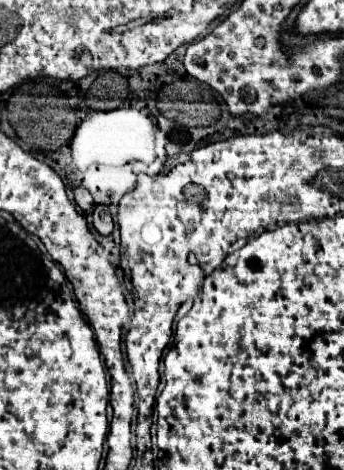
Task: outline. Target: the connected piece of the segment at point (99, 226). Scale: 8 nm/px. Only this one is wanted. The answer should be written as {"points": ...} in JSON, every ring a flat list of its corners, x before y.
{"points":[[105,206,93,208,93,226,101,236,109,236,113,232,113,220,111,220,111,214]]}

